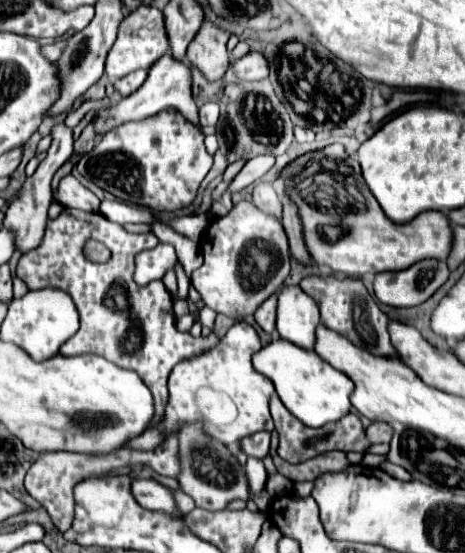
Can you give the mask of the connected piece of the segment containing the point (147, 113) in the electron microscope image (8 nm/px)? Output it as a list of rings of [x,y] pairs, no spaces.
[[[166,53],[162,59],[158,59],[150,71],[148,71],[148,79],[144,81],[144,85],[134,91],[128,97],[122,97],[114,103],[110,103],[104,109],[98,109],[94,115],[94,135],[106,135],[108,131],[112,131],[114,127],[122,125],[122,123],[130,123],[130,121],[142,121],[146,117],[152,117],[164,109],[178,109],[188,121],[192,121],[194,125],[198,125],[198,107],[192,99],[190,93],[190,67],[184,61],[176,61],[172,59],[170,53]]]

